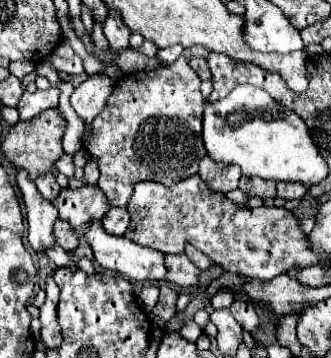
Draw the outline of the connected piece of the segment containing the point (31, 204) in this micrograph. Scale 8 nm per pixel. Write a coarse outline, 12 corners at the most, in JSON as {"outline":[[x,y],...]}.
{"outline":[[16,171],[36,253],[56,245],[56,207],[46,201],[26,171]]}

